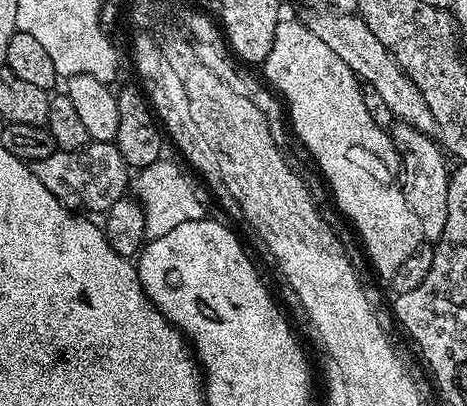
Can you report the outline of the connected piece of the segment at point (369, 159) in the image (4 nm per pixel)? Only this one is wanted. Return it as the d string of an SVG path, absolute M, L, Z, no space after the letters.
M282 18L275 26L275 42L271 42L271 54L267 54L263 71L277 87L278 94L285 96L293 132L301 139L302 146L313 155L317 163L316 171L323 177L336 211L348 221L352 231L359 237L360 247L372 271L391 278L395 270L399 270L397 262L404 262L411 255L411 250L416 249L411 236L413 220L401 193L399 157L393 146L393 137L386 129L377 126L367 114L363 106L362 85L357 75L347 66L347 62L343 62L343 58L339 58L339 54L335 54L335 50L331 50L331 46L326 46L302 21L300 24L289 18Z

